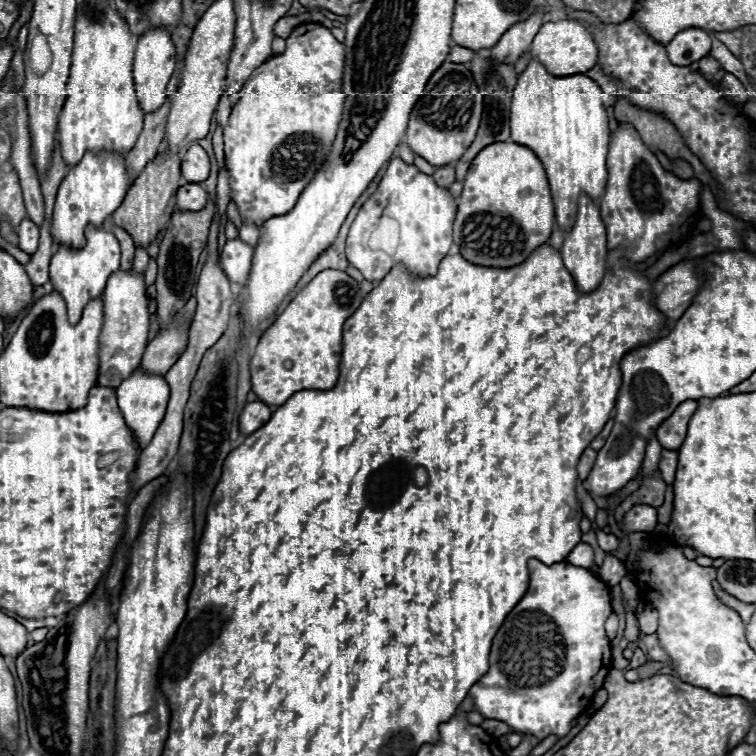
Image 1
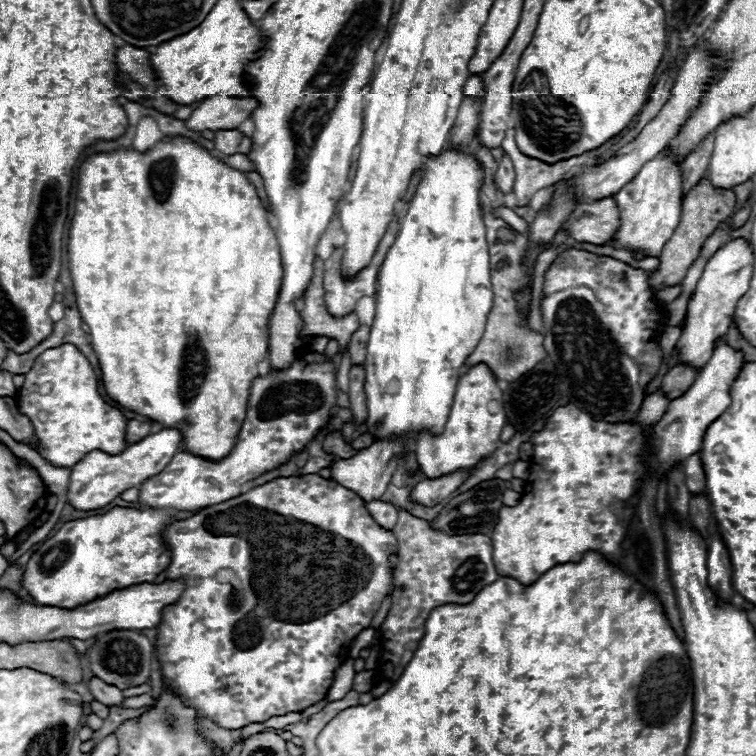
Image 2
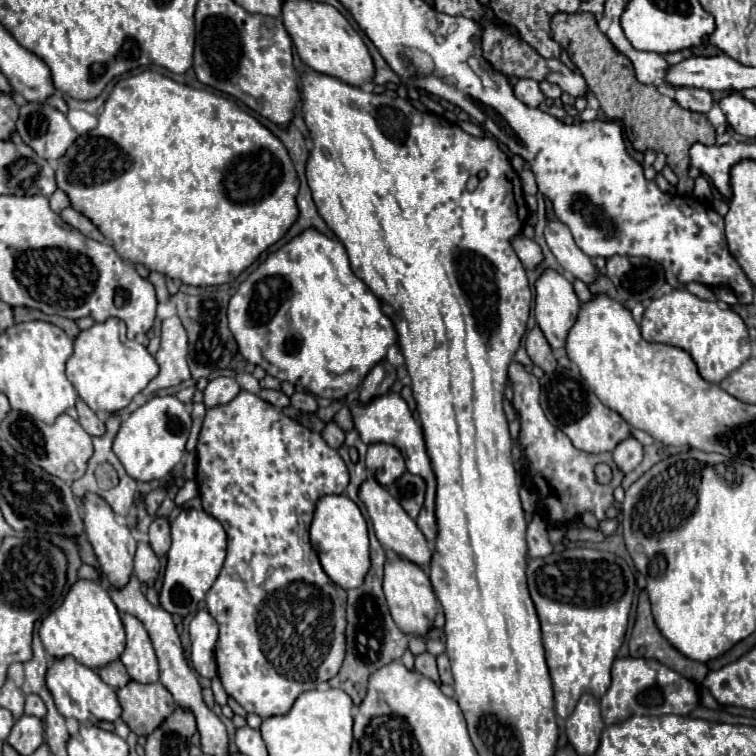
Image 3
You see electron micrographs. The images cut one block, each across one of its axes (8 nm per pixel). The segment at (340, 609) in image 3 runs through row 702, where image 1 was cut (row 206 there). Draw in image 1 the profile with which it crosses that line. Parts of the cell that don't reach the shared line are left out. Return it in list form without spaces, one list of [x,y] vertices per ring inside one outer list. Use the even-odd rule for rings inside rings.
[[[316,22],[298,24],[286,38],[286,50],[268,58],[254,70],[244,90],[240,92],[240,98],[234,104],[230,120],[224,128],[224,152],[226,168],[230,172],[230,190],[242,218],[262,226],[268,218],[292,210],[312,174],[320,168],[324,158],[328,158],[344,104],[342,70],[344,44],[338,42],[328,28]]]

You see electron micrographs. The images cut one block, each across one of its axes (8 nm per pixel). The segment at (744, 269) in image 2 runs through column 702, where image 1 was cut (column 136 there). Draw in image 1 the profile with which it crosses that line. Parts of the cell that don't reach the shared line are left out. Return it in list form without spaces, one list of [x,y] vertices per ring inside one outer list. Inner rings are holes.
[[[118,270],[108,278],[104,288],[104,326],[100,336],[100,370],[98,386],[116,388],[128,374],[140,364],[142,354],[148,344],[150,312],[146,296],[146,280],[140,272]]]

